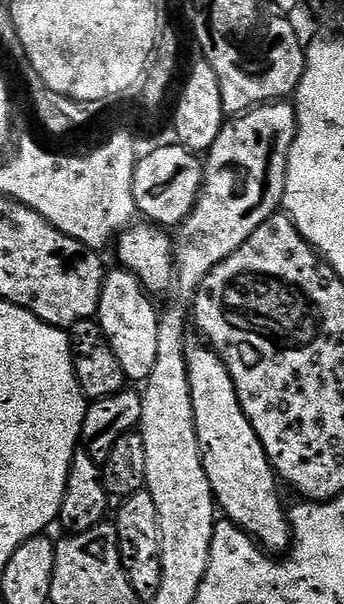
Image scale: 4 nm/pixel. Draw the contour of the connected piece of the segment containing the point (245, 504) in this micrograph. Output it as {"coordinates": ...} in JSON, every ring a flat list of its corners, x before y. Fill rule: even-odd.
{"coordinates":[[187,344,186,366,188,367,188,383,192,391,192,411,196,423,198,446,202,452,204,471,210,480,217,508,221,512,223,509,226,512,223,514,229,520,233,521,235,525,239,525,249,537,253,537,264,549,268,551,278,551,274,549,289,550,292,544,292,530,284,505,282,509,282,497,278,494,280,481,274,472,274,466,271,465,252,423,240,407,240,399,236,395,234,380,225,361,209,344,201,344]]}

